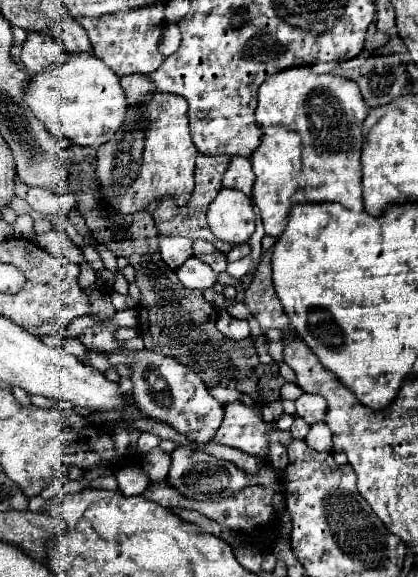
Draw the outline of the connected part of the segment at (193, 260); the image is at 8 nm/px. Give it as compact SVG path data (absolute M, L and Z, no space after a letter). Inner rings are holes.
M189 257L175 269L177 279L189 289L209 289L215 285L215 271L197 257Z

